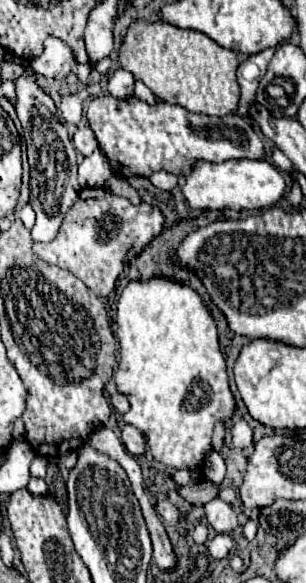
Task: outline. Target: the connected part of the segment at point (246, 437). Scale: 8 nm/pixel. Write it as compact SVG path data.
M244 420L236 422L232 429L232 444L235 448L243 449L253 443L253 430Z

